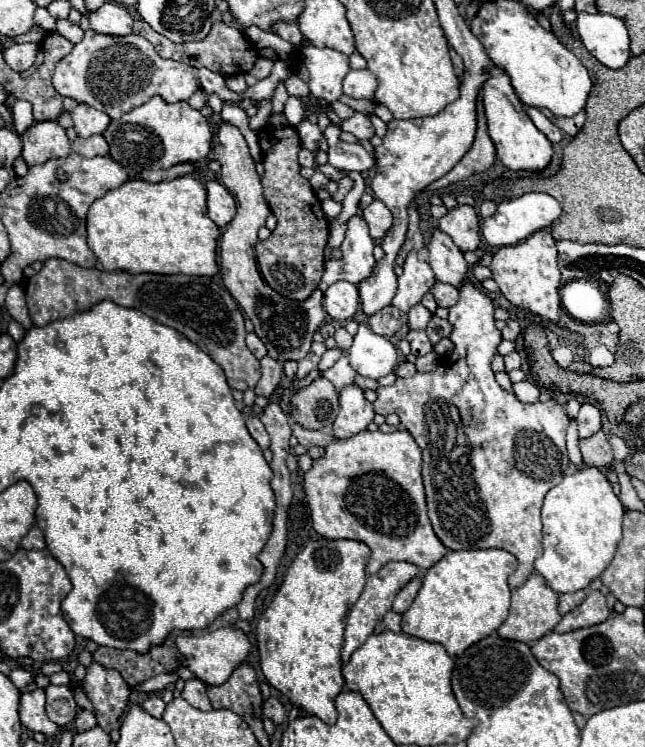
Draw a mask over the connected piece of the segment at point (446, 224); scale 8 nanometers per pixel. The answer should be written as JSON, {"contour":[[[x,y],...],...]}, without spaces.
{"contour":[[[459,205],[439,219],[439,229],[447,233],[461,251],[479,247],[479,219],[477,211],[469,205]]]}

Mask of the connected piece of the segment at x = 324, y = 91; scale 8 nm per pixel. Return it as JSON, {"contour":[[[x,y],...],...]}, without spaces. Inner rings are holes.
{"contour":[[[307,45],[301,47],[301,61],[309,69],[309,89],[313,97],[333,103],[343,95],[341,81],[349,73],[347,55],[337,49]]]}

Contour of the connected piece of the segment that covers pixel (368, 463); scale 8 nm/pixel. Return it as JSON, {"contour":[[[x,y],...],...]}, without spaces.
{"contour":[[[363,431],[349,439],[335,439],[325,451],[325,457],[313,461],[313,467],[305,473],[305,493],[311,509],[311,521],[319,535],[327,539],[357,539],[367,543],[373,553],[371,563],[367,565],[369,575],[377,573],[391,561],[407,561],[427,571],[449,551],[433,533],[427,517],[421,481],[421,449],[407,431]]]}

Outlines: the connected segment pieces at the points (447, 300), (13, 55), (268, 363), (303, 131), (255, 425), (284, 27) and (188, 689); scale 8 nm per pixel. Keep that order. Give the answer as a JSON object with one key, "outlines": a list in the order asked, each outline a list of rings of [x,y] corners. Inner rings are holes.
{"outlines":[[[[435,283],[431,293],[435,295],[435,301],[439,307],[453,307],[459,299],[459,289],[453,287],[453,285],[447,285],[447,283]]],[[[13,43],[11,47],[3,49],[3,59],[5,63],[15,69],[15,71],[27,71],[37,57],[39,45],[37,43]]],[[[267,355],[267,357],[261,359],[261,371],[263,371],[263,375],[261,375],[261,381],[255,387],[255,393],[263,395],[263,397],[271,397],[275,387],[279,385],[279,381],[283,377],[283,367],[281,367],[279,361],[273,361]]],[[[307,119],[297,127],[297,133],[301,137],[301,143],[305,149],[309,151],[317,151],[319,149],[319,141],[321,141],[321,131],[315,123],[309,123]]],[[[257,415],[247,417],[247,429],[249,429],[251,437],[259,443],[259,447],[261,447],[261,449],[267,449],[267,447],[269,447],[269,435],[267,435],[265,425],[259,421],[259,417],[257,417]]],[[[275,21],[275,23],[273,23],[273,31],[275,31],[279,37],[283,37],[285,41],[289,41],[289,43],[301,45],[301,41],[303,41],[303,35],[301,35],[299,25],[297,25],[295,21],[293,21],[293,23],[287,23],[287,21]]],[[[189,679],[185,683],[185,689],[181,693],[181,697],[193,705],[195,709],[201,709],[201,711],[211,711],[211,703],[207,701],[207,693],[205,693],[205,685],[199,681],[199,679]]]]}

